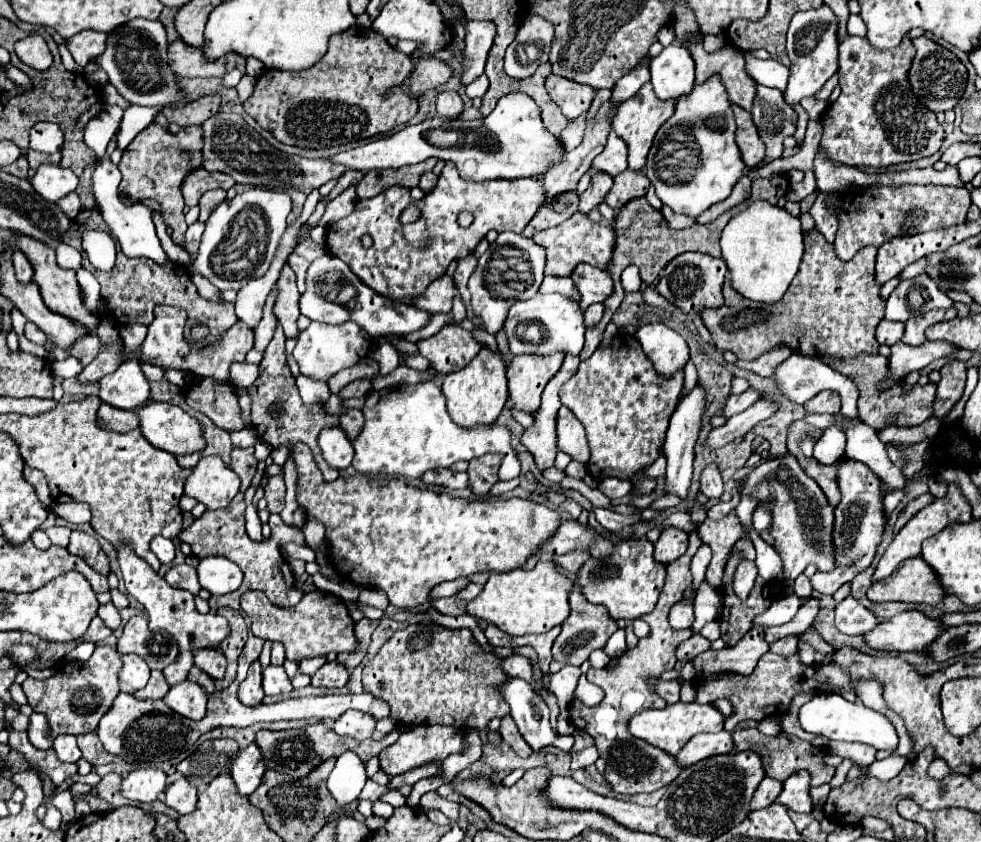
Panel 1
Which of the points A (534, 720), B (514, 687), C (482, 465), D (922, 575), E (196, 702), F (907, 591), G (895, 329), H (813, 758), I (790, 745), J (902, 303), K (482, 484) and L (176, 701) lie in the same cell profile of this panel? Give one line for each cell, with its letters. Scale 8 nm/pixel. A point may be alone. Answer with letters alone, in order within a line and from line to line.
A B
C K
D F
E L
G
H I
J

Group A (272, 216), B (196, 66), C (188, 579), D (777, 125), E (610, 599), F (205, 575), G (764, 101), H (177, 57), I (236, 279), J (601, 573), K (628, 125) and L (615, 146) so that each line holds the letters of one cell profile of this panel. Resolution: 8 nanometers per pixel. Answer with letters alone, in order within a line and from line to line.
A I
B H
C
D G
E J
F
K
L

